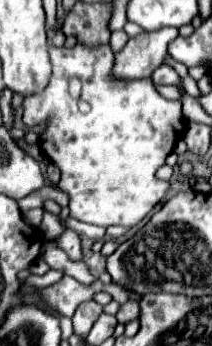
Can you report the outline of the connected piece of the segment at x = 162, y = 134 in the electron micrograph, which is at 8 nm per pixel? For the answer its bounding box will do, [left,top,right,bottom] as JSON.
[24,45,182,227]

